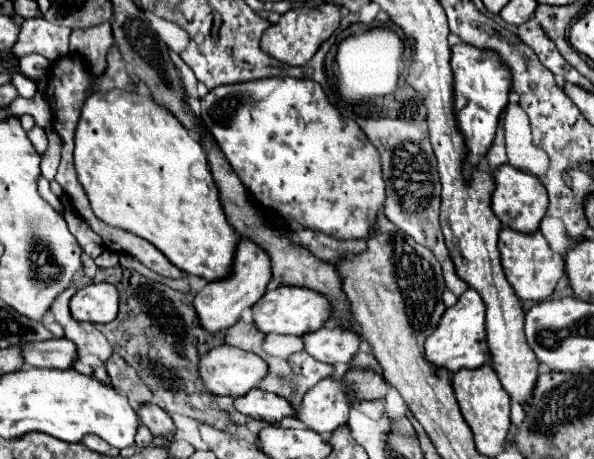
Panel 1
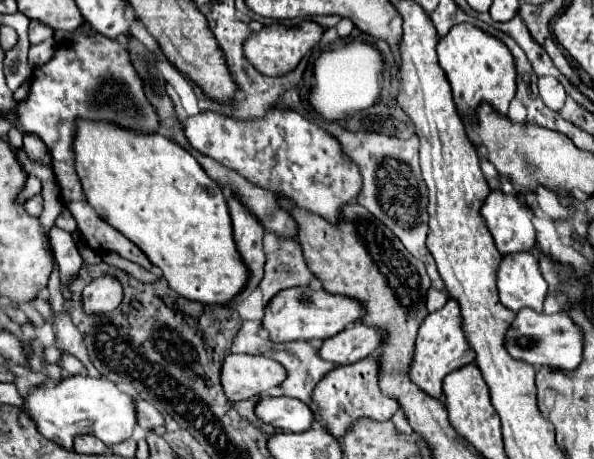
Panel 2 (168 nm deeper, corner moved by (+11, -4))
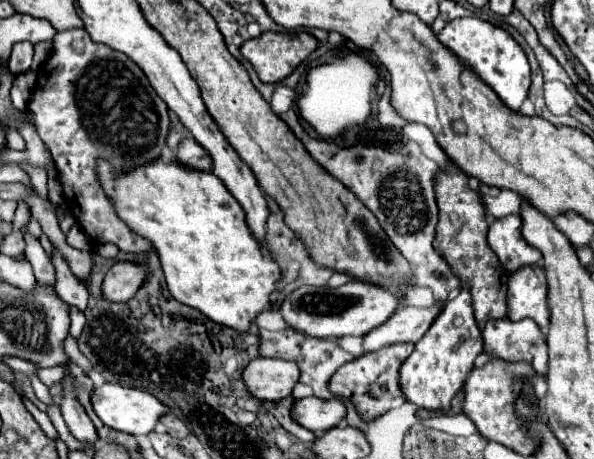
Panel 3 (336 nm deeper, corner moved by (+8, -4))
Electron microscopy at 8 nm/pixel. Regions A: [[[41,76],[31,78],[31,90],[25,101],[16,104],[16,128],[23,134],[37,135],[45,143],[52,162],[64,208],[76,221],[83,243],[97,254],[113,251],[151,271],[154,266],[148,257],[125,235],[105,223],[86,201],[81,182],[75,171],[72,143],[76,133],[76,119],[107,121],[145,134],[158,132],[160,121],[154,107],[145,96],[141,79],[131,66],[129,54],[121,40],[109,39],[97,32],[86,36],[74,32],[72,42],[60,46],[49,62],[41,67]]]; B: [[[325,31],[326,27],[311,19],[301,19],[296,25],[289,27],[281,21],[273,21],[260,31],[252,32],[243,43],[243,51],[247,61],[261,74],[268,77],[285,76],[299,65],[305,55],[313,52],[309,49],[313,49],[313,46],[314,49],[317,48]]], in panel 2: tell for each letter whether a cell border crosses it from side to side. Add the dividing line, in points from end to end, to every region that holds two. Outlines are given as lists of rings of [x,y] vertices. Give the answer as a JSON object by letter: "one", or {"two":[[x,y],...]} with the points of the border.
{"A":"one","B":"one"}

